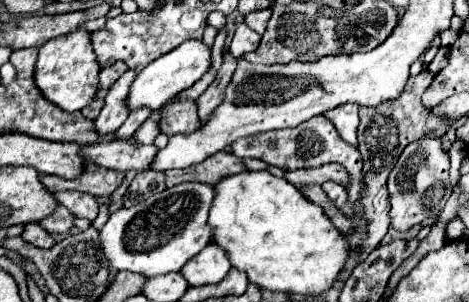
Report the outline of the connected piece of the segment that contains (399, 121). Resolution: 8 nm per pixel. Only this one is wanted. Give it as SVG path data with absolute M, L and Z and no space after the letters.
M422 70L422 74L408 78L408 84L406 84L404 92L400 94L400 98L386 102L378 108L360 108L358 150L364 160L364 182L366 182L366 190L360 198L360 202L364 204L364 218L368 222L368 238L364 240L364 256L362 258L366 258L366 254L378 246L378 242L382 240L382 236L386 234L386 230L390 226L390 216L388 216L390 196L386 190L386 180L388 180L390 170L394 168L394 162L398 160L398 156L406 148L406 144L410 144L430 132L444 136L452 127L446 120L434 114L430 108L422 106L420 98L426 92L426 88L430 86L432 78L434 76L428 70Z

